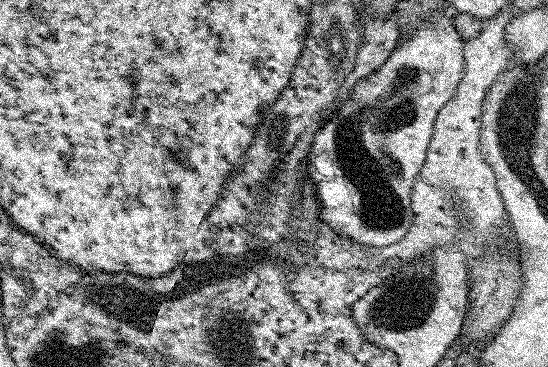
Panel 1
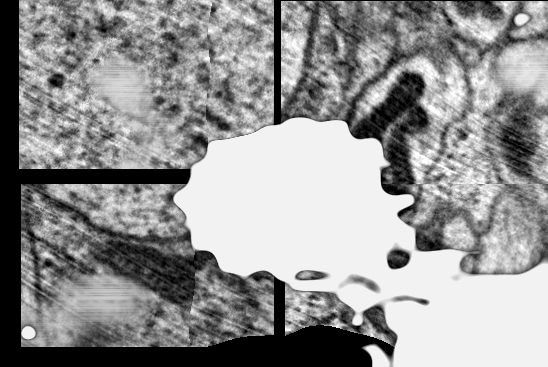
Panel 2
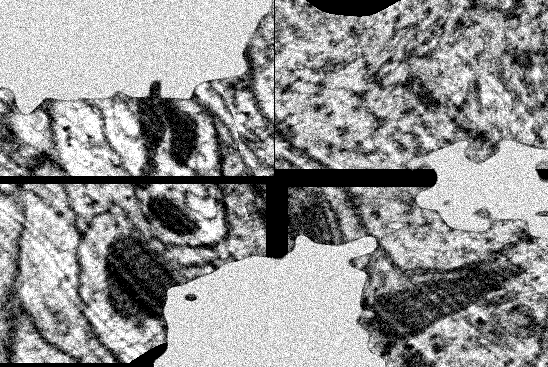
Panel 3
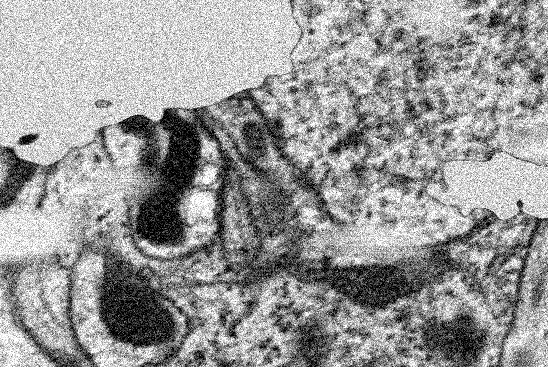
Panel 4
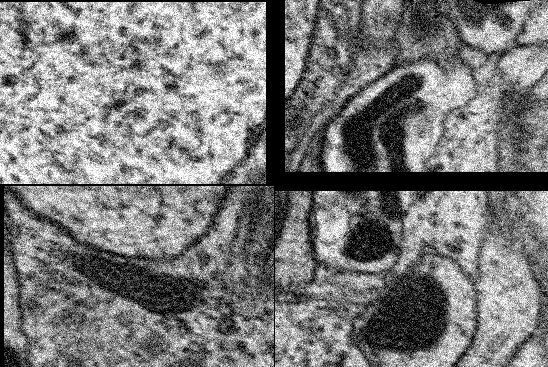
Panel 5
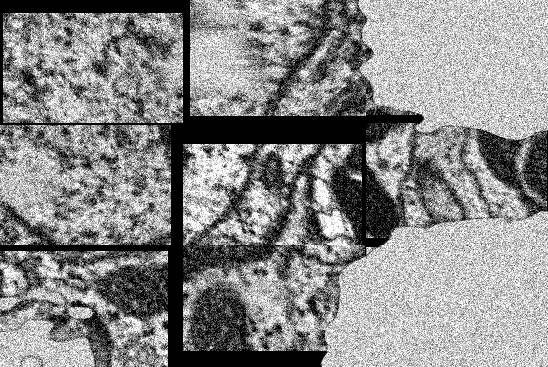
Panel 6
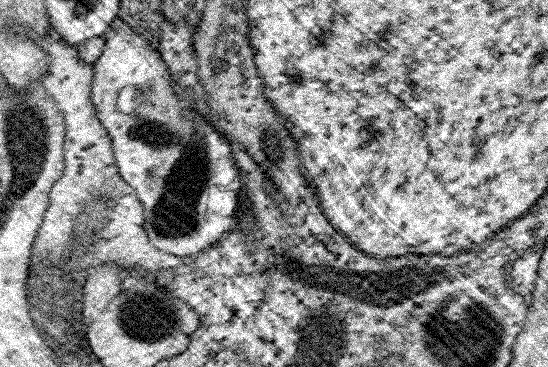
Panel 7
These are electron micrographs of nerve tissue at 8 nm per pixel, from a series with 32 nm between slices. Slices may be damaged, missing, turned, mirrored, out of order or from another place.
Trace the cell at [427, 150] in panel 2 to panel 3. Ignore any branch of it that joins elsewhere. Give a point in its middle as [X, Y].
[163, 142]

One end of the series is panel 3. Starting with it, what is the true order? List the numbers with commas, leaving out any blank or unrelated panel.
3, 5, 2, 4, 1, 7, 6

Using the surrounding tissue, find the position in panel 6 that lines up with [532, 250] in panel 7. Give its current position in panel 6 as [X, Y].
[7, 261]

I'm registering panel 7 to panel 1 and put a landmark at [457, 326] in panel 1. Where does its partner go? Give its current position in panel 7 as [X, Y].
[90, 338]

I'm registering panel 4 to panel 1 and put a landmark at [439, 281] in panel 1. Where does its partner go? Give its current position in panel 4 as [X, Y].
[100, 292]

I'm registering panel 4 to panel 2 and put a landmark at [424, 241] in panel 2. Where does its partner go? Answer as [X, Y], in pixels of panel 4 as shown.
[120, 269]

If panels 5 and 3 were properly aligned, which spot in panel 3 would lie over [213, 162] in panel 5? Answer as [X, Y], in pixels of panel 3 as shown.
[328, 152]

